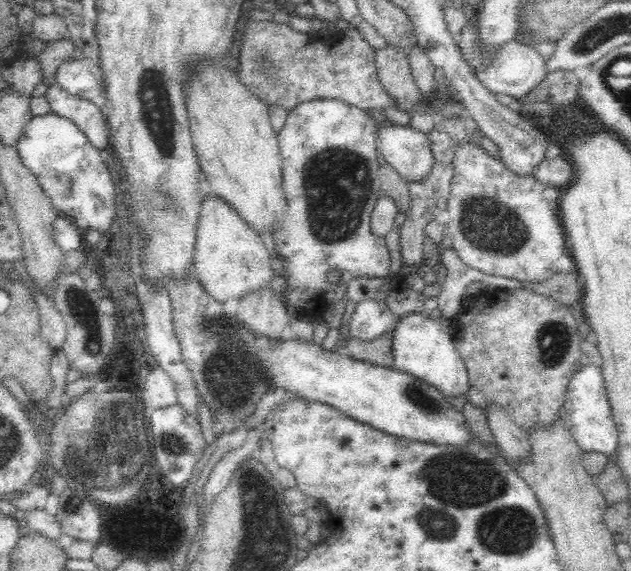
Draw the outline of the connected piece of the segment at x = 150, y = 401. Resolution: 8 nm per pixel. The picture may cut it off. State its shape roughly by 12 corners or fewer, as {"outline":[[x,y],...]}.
{"outline":[[154,366],[143,384],[147,412],[177,403],[177,388]]}

